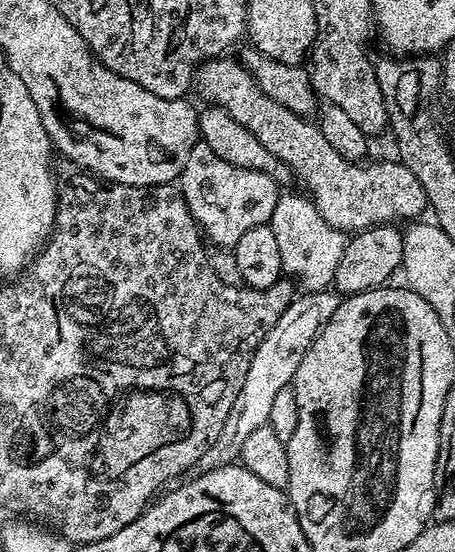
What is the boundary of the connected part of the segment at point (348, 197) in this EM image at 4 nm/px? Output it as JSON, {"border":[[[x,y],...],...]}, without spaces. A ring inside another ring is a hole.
{"border":[[[232,56],[211,58],[200,65],[194,79],[195,93],[200,93],[205,103],[230,112],[242,128],[248,129],[264,147],[278,156],[278,160],[289,166],[293,175],[304,181],[303,189],[315,202],[326,224],[336,230],[357,232],[395,223],[395,218],[416,220],[423,215],[420,214],[423,210],[425,213],[429,209],[426,192],[410,168],[398,160],[346,160],[331,146],[330,140],[326,140],[315,121],[296,114],[290,108],[282,108],[278,100],[270,100],[270,96],[258,88],[256,77],[244,67],[244,63],[228,57]]]}

